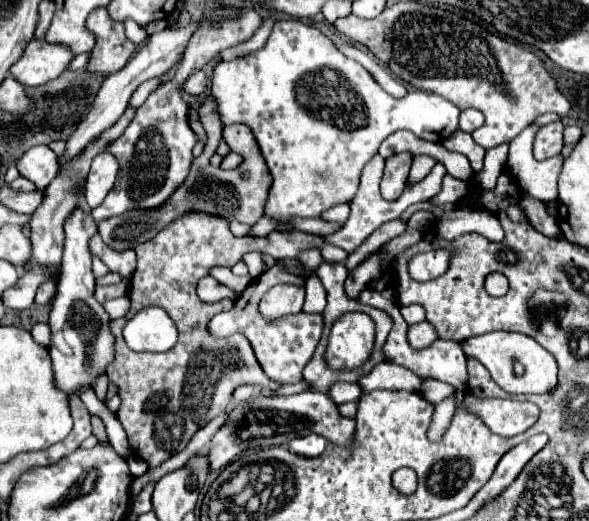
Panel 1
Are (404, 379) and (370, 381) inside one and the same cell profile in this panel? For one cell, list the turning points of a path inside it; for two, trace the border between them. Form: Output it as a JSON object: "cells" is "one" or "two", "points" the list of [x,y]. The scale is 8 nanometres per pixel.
{"cells":"one","points":[[387,381]]}

